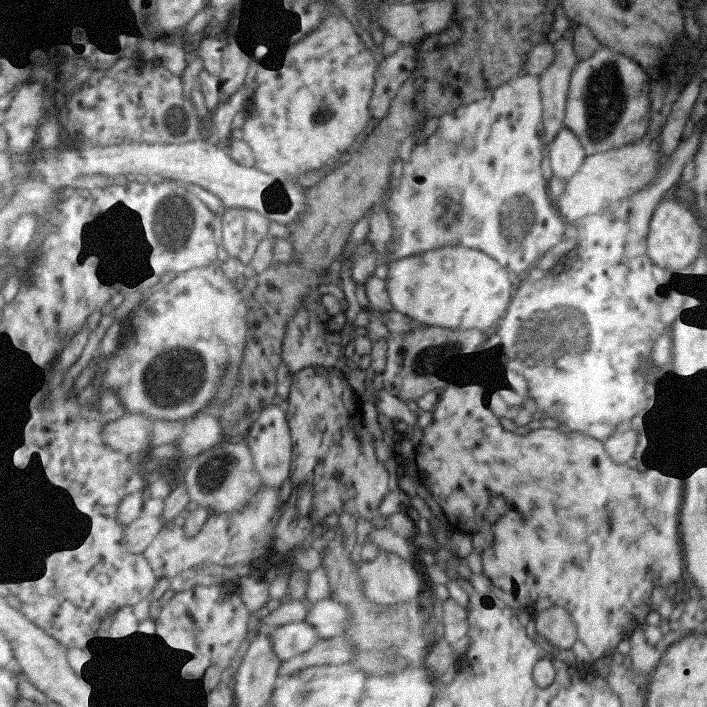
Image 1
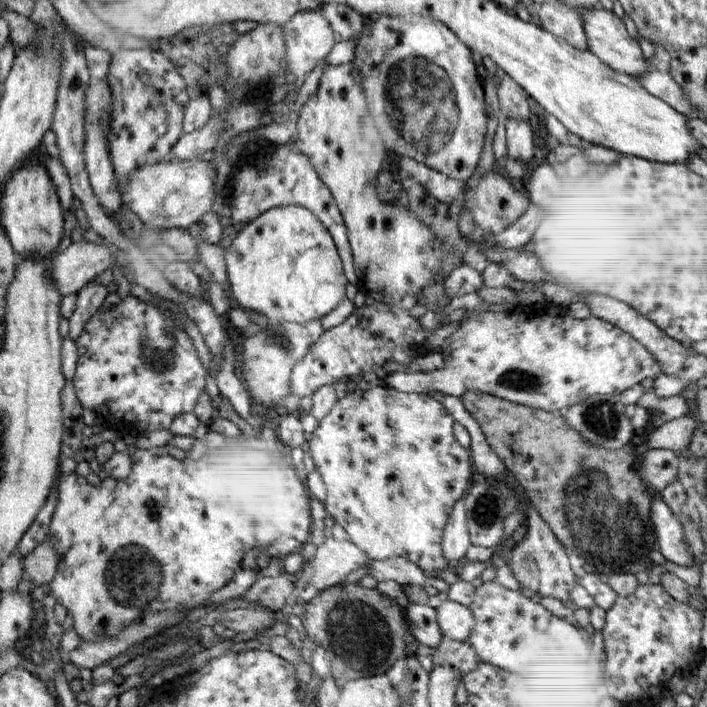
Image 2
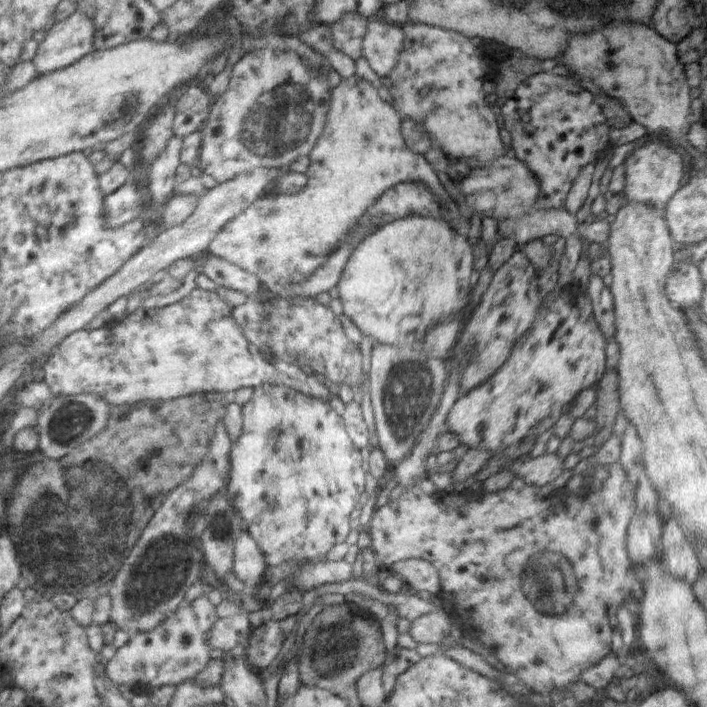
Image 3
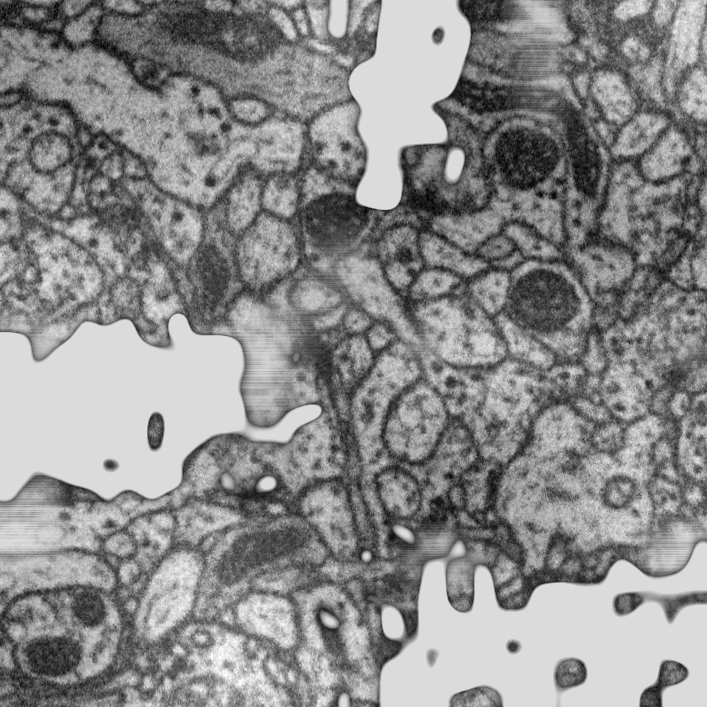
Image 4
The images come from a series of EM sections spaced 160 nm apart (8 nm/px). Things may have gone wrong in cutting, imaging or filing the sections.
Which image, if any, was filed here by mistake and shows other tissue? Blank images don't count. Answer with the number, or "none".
4

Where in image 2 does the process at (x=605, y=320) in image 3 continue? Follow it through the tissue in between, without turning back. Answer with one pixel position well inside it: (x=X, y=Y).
(x=89, y=298)

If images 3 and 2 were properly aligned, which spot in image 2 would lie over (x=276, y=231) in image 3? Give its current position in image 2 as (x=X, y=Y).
(x=412, y=244)

